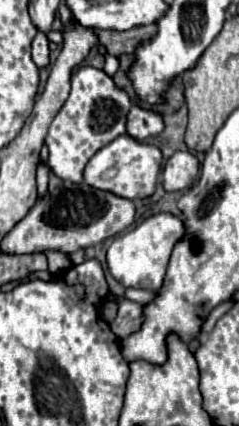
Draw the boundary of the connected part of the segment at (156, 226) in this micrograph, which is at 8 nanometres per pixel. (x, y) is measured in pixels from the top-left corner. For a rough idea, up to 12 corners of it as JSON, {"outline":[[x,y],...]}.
{"outline":[[152,215],[114,239],[108,271],[124,287],[158,291],[184,227]]}

